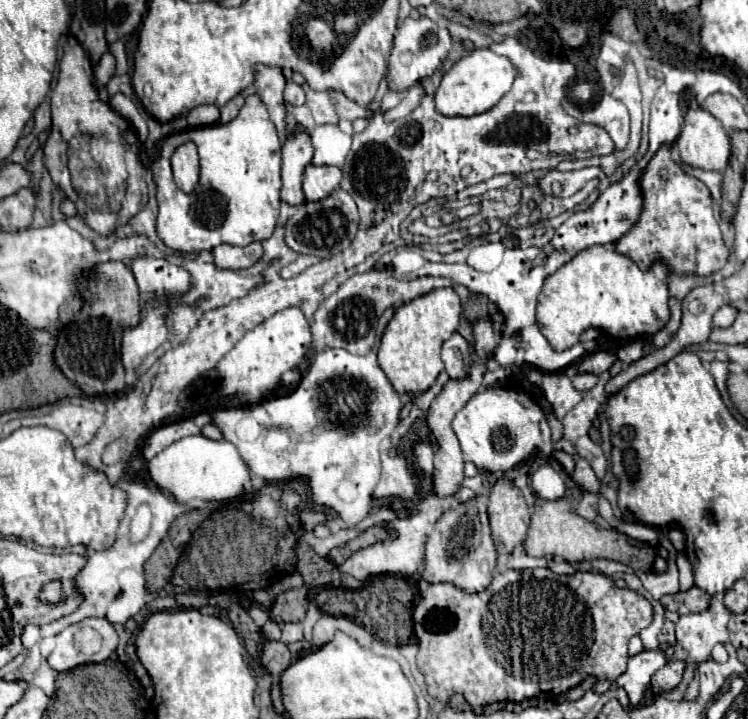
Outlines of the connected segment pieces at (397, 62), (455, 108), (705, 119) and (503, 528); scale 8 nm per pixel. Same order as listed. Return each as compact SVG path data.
M418 17L418 19L404 19L400 27L394 33L394 45L390 55L386 57L386 79L388 79L388 89L394 91L404 91L418 83L424 77L430 77L442 61L448 57L448 51L452 47L452 39L446 27L438 25L436 21L428 17Z
M474 49L458 63L454 63L454 67L442 77L440 87L434 95L436 111L440 111L446 117L456 117L456 115L468 117L468 115L484 113L502 99L502 95L512 87L514 77L516 77L516 69L506 57L496 55L490 49Z
M690 109L686 113L684 129L674 147L686 165L706 171L724 171L728 167L730 137L720 127L720 121L704 109Z
M498 479L488 501L488 517L492 539L498 553L510 553L526 539L530 525L530 509L526 519L526 501L522 491L510 479Z

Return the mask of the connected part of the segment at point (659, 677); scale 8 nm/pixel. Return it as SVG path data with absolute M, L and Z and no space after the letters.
M680 661L666 663L662 669L658 669L652 675L652 691L662 693L662 691L674 689L680 683L682 673L684 673L684 663L680 663Z

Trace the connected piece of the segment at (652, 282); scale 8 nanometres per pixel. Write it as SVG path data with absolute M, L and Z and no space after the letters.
M592 246L546 279L536 311L540 331L558 351L572 347L592 327L610 333L636 333L640 323L670 317L668 273L668 267L662 263L654 263L650 271L642 271L628 256L601 254L601 248Z

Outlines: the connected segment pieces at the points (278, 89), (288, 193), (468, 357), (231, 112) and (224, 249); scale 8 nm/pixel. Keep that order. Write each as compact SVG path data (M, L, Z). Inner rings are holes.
M256 65L256 81L254 81L258 95L262 99L262 103L266 105L270 119L274 121L276 129L280 135L286 133L286 107L284 107L284 75L282 69L278 67L264 67L264 65Z
M300 127L294 135L290 135L282 147L282 201L288 205L304 203L302 191L302 175L304 167L312 159L312 145L308 133Z
M454 333L442 345L442 361L450 379L468 377L472 367L472 345L460 333Z
M236 95L232 101L228 101L228 103L220 109L220 113L222 113L220 121L222 121L222 123L232 121L232 119L238 115L238 111L240 111L242 105L244 105L244 97L242 97L242 95Z
M250 243L246 247L232 247L232 245L218 245L212 255L214 263L220 269L246 269L252 267L260 257L262 257L262 245L260 243Z

